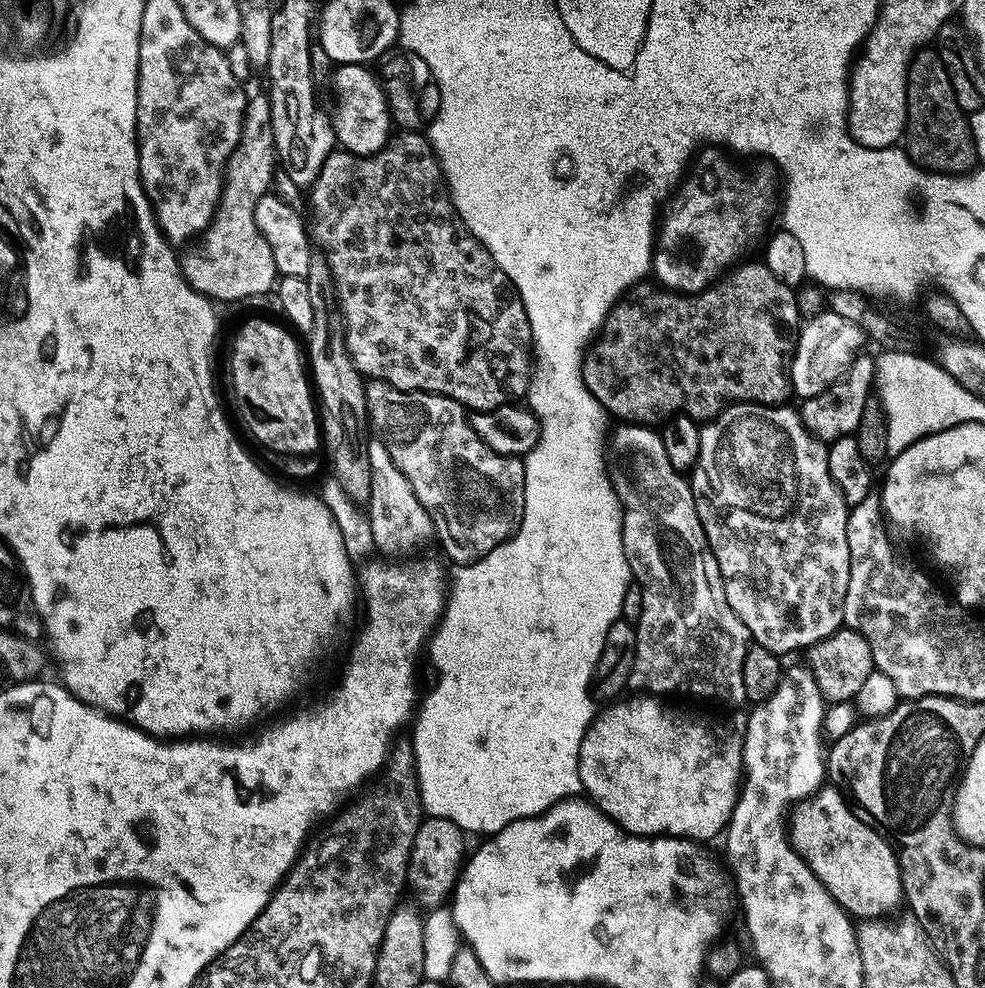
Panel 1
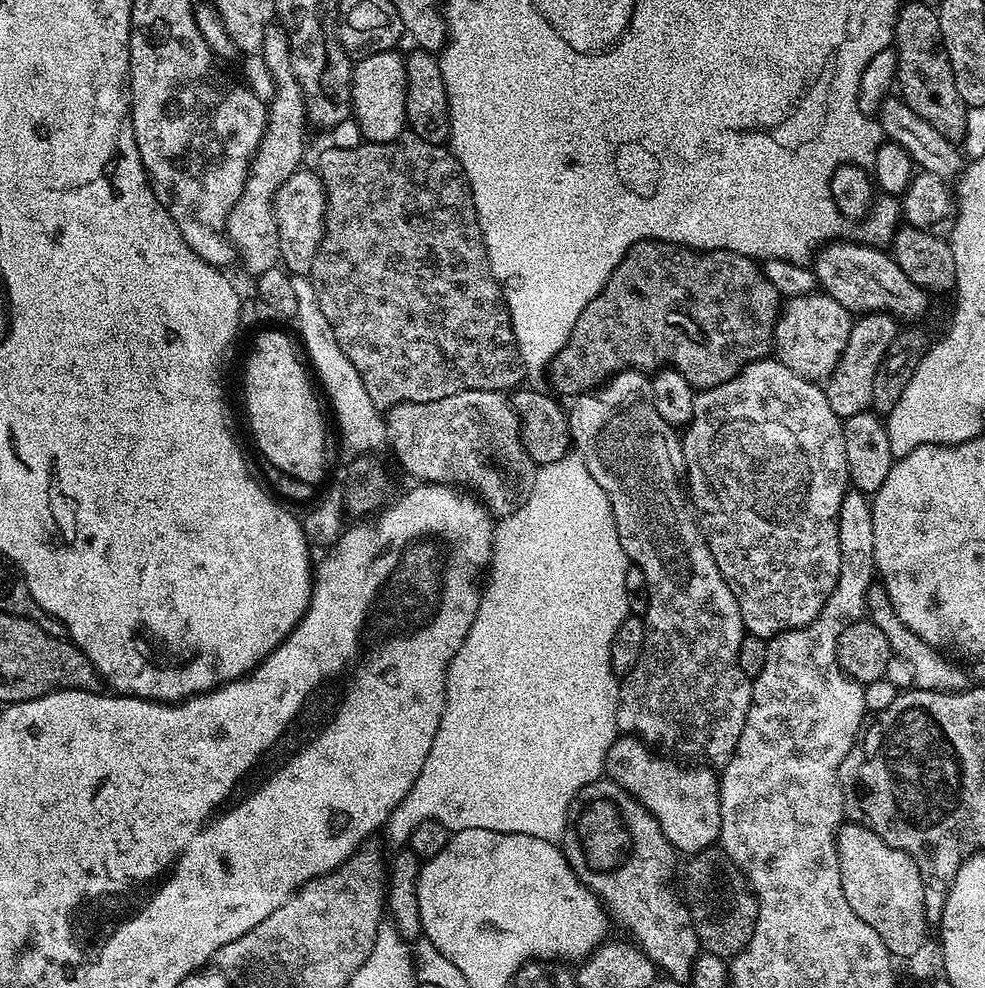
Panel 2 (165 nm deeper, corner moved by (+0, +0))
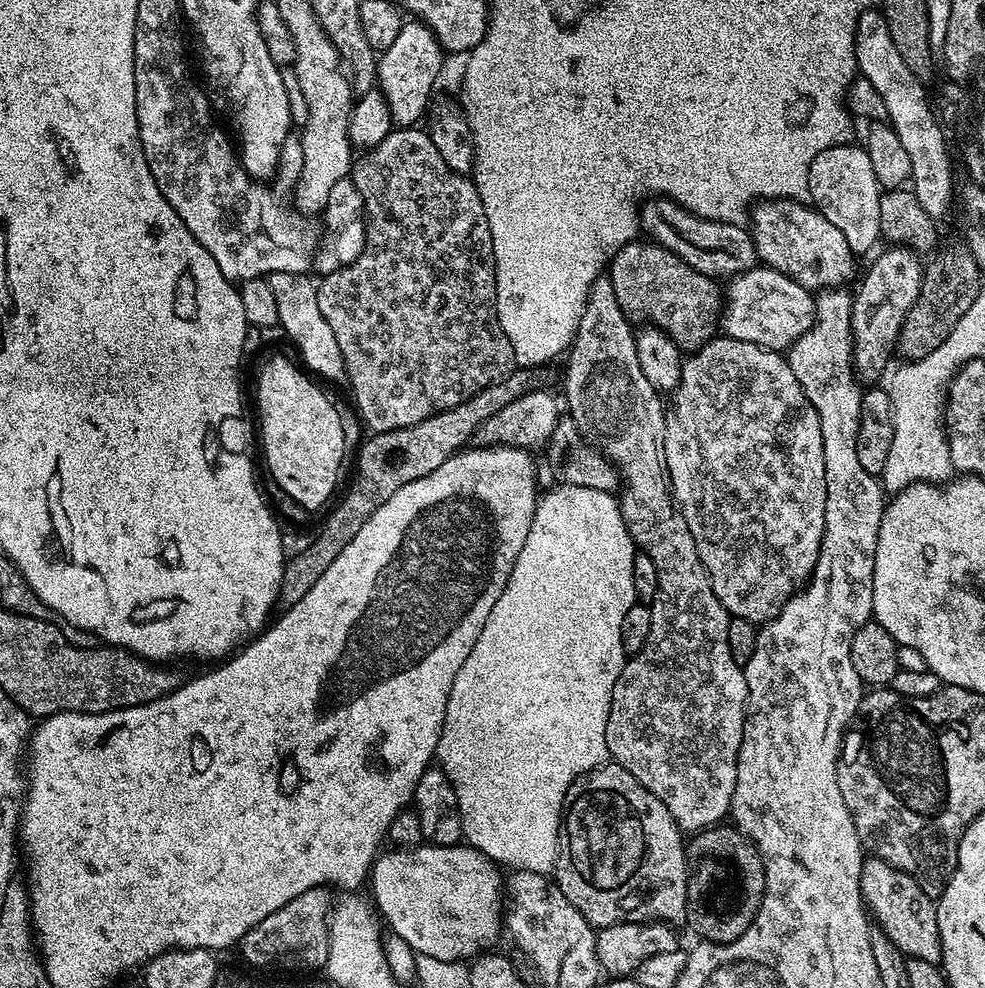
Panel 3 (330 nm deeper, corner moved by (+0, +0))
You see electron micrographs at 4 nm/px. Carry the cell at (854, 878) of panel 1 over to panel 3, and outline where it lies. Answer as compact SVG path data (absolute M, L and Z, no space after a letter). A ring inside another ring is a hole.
M868 858L862 866L860 893L875 923L876 920L880 923L877 924L879 931L885 932L890 942L894 942L894 946L898 946L905 957L922 959L934 965L941 963L944 950L938 930L937 905L933 897L920 889L913 876L887 864L885 860Z

